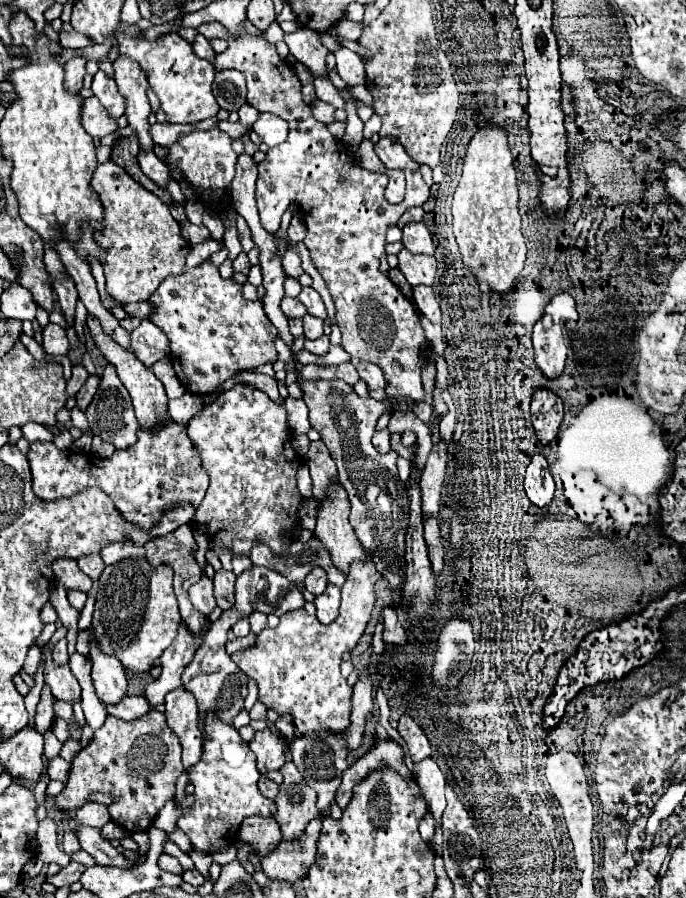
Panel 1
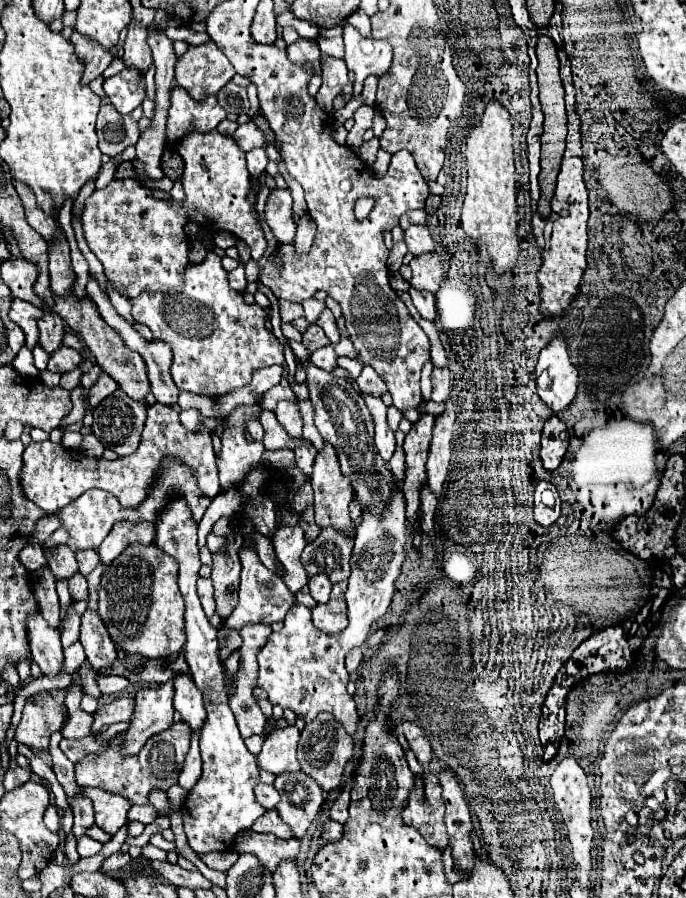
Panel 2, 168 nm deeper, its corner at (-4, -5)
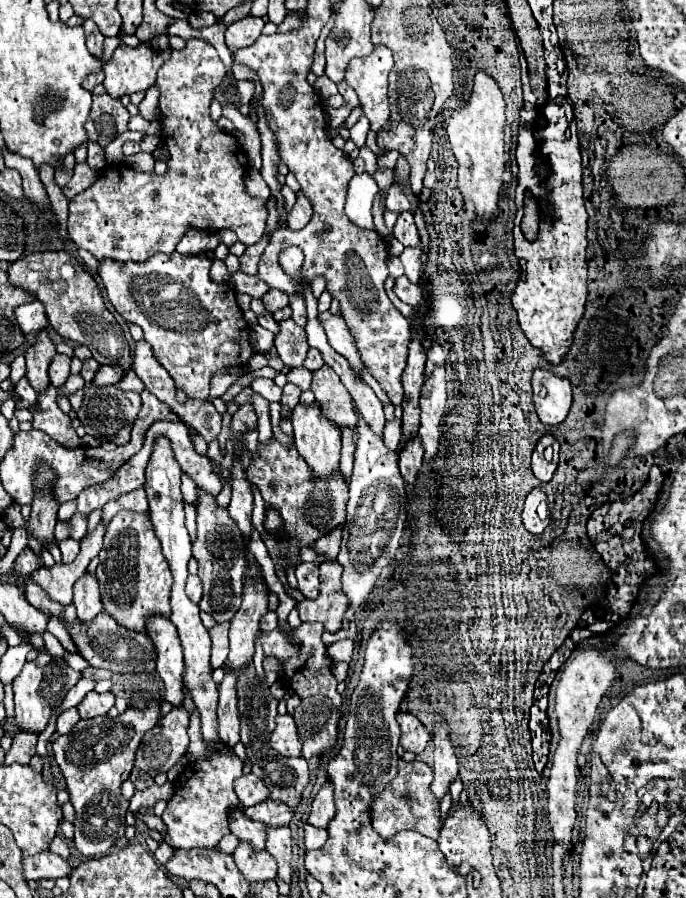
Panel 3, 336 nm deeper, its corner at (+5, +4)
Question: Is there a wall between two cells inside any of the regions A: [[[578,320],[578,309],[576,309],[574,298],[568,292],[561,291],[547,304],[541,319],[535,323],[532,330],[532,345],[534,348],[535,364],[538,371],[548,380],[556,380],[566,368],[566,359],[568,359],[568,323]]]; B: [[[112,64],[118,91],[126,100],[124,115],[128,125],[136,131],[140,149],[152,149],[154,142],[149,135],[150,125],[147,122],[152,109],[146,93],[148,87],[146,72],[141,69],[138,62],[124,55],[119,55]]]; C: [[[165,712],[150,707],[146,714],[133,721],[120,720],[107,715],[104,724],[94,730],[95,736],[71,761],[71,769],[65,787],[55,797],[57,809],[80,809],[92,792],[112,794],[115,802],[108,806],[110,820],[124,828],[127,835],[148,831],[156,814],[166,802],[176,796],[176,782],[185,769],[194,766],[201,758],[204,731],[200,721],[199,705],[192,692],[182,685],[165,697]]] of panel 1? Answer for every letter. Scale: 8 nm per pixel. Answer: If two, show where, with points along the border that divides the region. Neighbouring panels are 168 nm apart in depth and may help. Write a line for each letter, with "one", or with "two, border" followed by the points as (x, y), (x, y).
A: one
B: one
C: two, border (164, 712), (166, 724), (178, 738), (181, 746), (181, 762), (185, 768)

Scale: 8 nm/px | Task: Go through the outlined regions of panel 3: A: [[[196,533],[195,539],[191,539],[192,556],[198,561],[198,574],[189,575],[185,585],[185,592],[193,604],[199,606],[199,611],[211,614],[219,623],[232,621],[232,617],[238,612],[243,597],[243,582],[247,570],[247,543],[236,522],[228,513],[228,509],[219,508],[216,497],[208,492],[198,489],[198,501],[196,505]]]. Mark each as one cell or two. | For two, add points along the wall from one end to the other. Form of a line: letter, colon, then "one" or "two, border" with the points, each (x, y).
A: two, border (197, 574), (202, 584), (202, 593), (198, 604)

